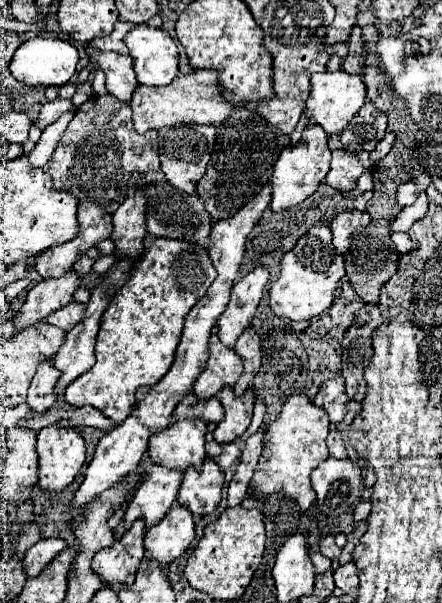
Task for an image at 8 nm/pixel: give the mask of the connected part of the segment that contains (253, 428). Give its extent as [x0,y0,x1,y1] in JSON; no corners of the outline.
[240,396,265,441]

